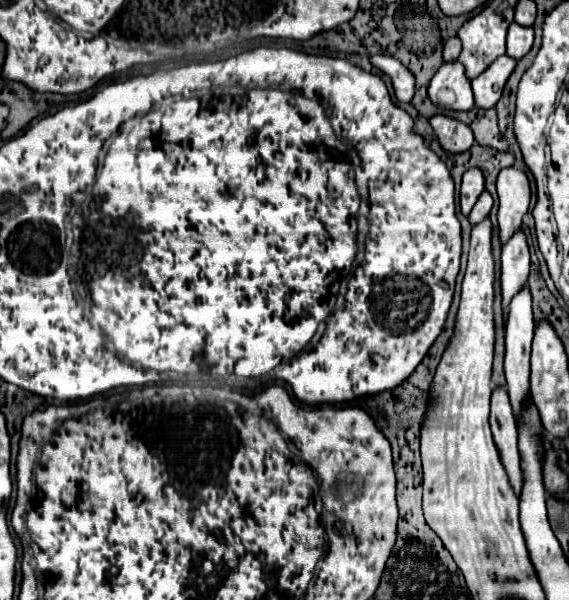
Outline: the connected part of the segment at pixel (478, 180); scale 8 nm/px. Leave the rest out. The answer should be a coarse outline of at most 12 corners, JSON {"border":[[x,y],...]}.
{"border":[[477,168],[465,172],[459,204],[469,216],[485,186]]}

